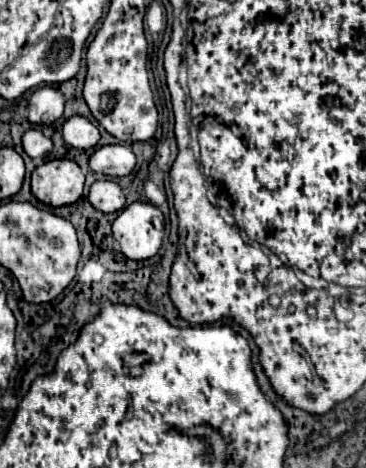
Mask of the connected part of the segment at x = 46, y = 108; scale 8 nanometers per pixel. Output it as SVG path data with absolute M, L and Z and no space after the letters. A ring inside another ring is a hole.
M43 86L37 88L29 98L29 122L33 124L53 124L63 116L65 96L59 88Z

